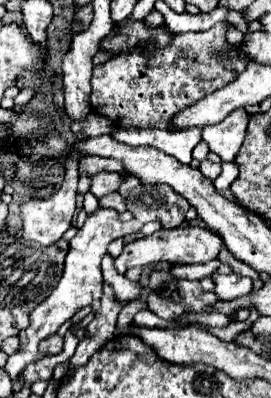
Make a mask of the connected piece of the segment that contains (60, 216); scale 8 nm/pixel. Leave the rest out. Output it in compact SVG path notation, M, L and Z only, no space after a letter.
M72 152L66 162L66 178L62 186L48 198L34 198L22 206L22 238L30 242L38 242L42 246L50 246L64 236L64 232L72 226L72 216L76 212L76 184L78 184L78 158L82 154Z

